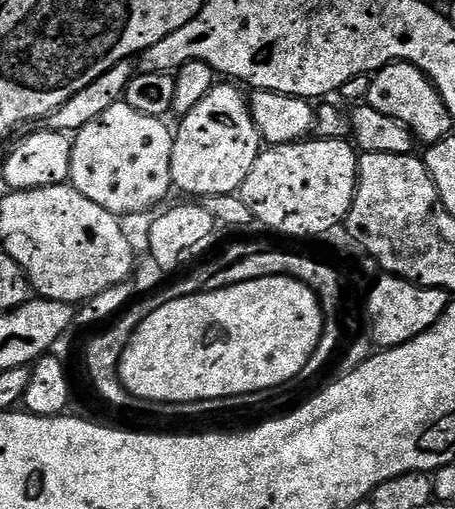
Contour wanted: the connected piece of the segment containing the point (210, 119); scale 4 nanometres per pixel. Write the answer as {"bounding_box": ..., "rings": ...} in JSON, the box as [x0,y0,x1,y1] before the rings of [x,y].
{"bounding_box":[171,81,261,197],"rings":[[[231,81],[216,82],[211,92],[178,120],[171,166],[171,182],[176,192],[184,191],[187,197],[234,195],[245,177],[249,177],[249,169],[253,169],[253,161],[257,161],[261,150],[261,136],[251,115],[248,96],[238,89]]]}

